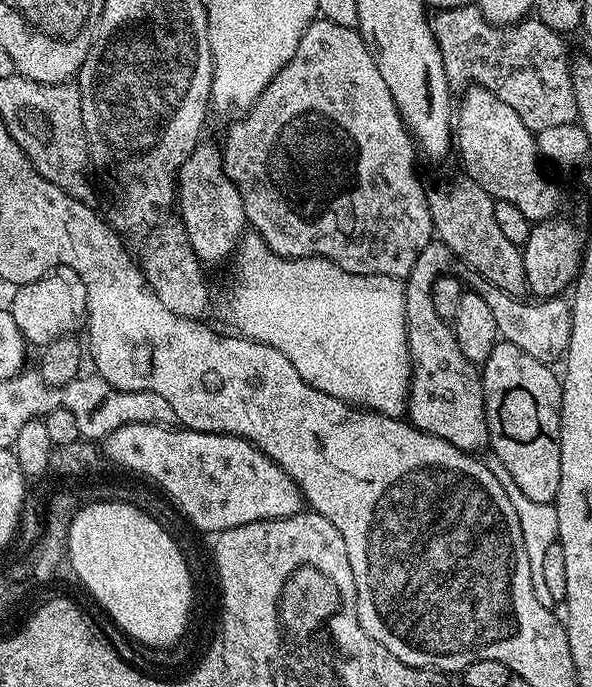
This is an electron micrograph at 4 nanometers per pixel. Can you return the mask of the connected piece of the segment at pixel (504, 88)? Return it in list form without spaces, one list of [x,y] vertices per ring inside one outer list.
[[[470,2],[461,8],[441,8],[431,17],[432,33],[436,35],[442,50],[442,66],[446,66],[448,84],[454,90],[464,90],[473,84],[494,93],[532,133],[541,132],[550,126],[571,124],[576,118],[574,106],[574,86],[572,85],[572,65],[570,51],[564,45],[565,37],[546,26],[541,20],[525,18],[516,24],[492,24],[482,15],[479,7]]]

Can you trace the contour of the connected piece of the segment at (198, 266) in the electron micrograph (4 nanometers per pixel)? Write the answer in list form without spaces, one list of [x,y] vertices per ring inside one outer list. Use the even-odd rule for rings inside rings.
[[[179,218],[165,219],[143,237],[141,244],[144,245],[140,248],[138,263],[166,310],[187,320],[203,321],[208,312],[208,286],[204,282],[206,268],[190,246],[186,226]]]

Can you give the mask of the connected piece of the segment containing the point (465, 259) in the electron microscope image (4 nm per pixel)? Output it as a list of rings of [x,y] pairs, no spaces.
[[[467,174],[459,175],[427,189],[435,239],[442,241],[460,261],[489,280],[493,289],[523,293],[528,283],[521,246],[514,245],[502,234],[502,226],[495,217],[496,201],[492,195],[482,190],[482,186]]]

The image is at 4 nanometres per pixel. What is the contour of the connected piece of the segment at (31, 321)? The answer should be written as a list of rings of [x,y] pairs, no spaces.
[[[62,266],[47,272],[29,284],[21,284],[15,289],[10,303],[10,311],[14,314],[14,322],[18,322],[18,330],[22,330],[24,339],[32,346],[43,346],[63,336],[70,336],[85,327],[88,318],[88,299],[86,286],[82,286],[82,278],[70,270],[70,266]]]

